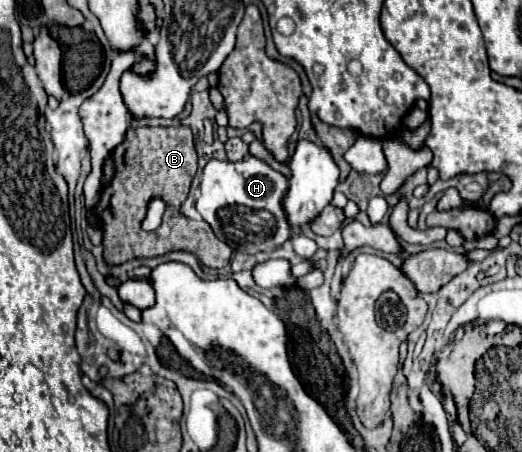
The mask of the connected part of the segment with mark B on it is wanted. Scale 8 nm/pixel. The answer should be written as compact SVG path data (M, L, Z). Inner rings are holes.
M159 127L159 129L129 129L127 131L127 137L125 137L125 143L121 147L117 147L117 155L121 155L121 161L115 161L115 177L113 181L109 183L107 189L103 189L101 193L101 201L99 205L95 207L95 213L101 217L103 221L103 237L105 237L105 259L113 265L119 265L119 263L125 263L133 257L153 257L153 255L163 255L167 251L173 251L173 249L189 249L193 251L199 261L205 265L205 267L213 267L213 269L219 269L219 267L225 267L231 259L231 247L223 241L219 241L213 233L213 229L205 223L205 221L191 221L191 219L185 219L181 213L179 213L179 207L181 203L187 199L189 195L189 185L195 177L195 171L197 171L197 153L195 153L195 143L193 143L193 133L189 127ZM151 199L163 199L165 201L165 215L163 215L163 223L159 229L155 231L143 231L141 229L141 221L147 213L147 207L149 207L149 201Z

